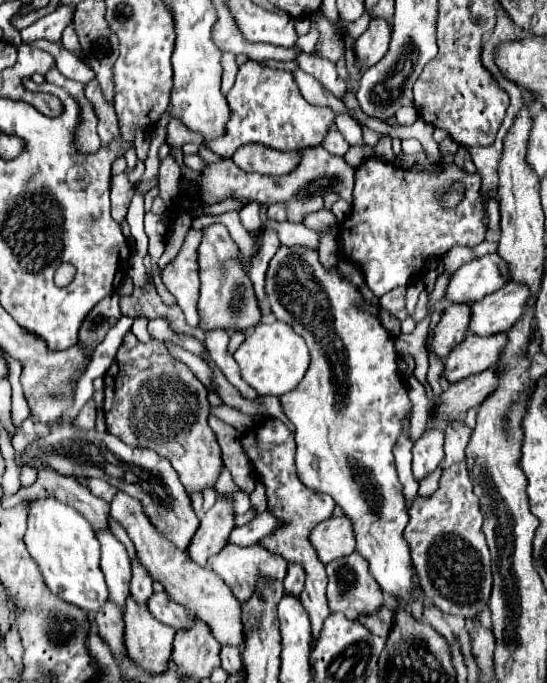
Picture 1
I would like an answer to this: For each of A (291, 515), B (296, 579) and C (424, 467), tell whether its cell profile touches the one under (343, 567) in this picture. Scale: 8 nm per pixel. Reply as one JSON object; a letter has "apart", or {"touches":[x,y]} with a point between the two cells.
{"A":{"touches":[326,589]},"B":"apart","C":"apart"}

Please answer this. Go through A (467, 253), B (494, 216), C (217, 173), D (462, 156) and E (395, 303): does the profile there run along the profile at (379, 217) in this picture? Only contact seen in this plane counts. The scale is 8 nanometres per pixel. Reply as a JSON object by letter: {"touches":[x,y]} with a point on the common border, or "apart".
{"A":{"touches":[461,245]},"B":{"touches":[485,215]},"C":{"touches":[352,186]},"D":{"touches":[462,169]},"E":{"touches":[392,289]}}

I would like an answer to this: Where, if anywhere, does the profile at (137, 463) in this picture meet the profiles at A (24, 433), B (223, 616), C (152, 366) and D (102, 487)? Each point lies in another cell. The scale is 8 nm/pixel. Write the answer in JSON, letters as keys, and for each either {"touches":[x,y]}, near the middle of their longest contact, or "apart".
{"A":{"touches":[27,446]},"B":{"touches":[151,520]},"C":{"touches":[156,452]},"D":{"touches":[104,480]}}

